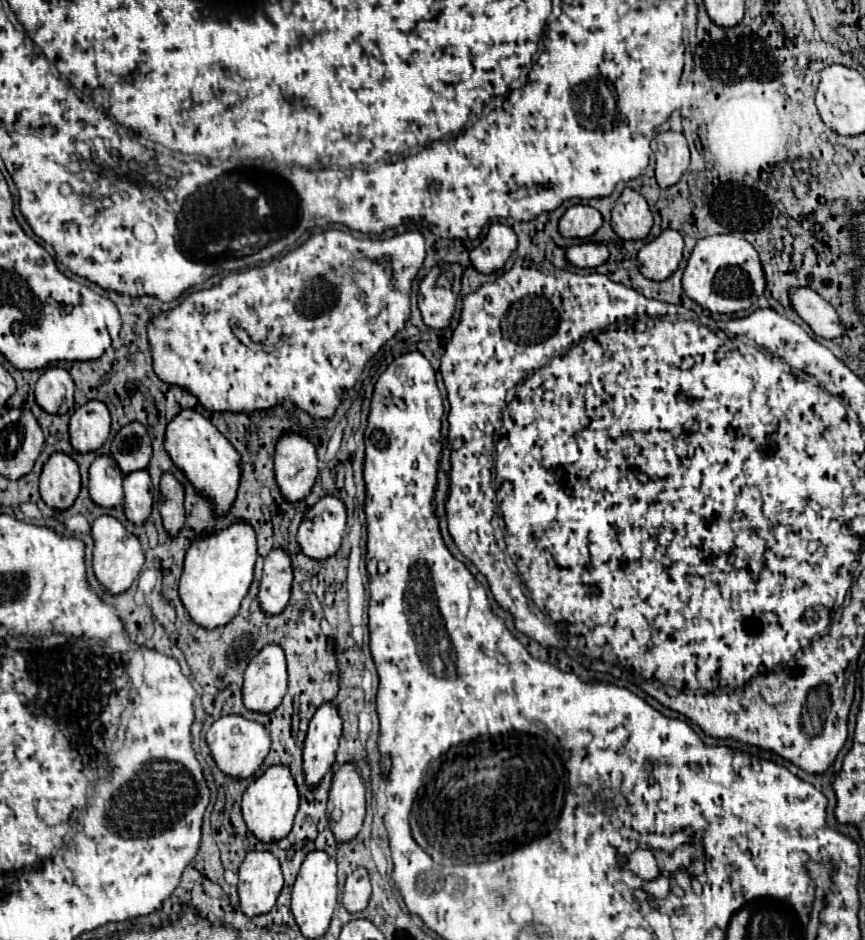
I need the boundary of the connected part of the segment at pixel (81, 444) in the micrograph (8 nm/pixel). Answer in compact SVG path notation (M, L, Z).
M87 401L81 405L69 423L71 445L77 453L97 451L109 437L111 417L101 401Z

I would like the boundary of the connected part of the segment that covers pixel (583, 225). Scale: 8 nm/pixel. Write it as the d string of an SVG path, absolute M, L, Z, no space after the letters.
M573 205L559 221L559 233L563 237L589 237L603 225L601 213L591 205Z

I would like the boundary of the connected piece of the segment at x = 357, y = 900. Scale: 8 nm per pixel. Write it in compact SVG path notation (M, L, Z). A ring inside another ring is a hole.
M359 867L347 877L347 883L345 883L345 889L343 889L343 899L341 899L343 907L349 913L361 913L367 907L369 897L371 897L369 875L363 867Z

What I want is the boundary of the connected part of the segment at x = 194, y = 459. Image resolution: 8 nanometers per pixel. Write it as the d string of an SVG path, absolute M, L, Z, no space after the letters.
M193 409L181 411L165 431L165 451L177 469L185 473L189 483L197 487L197 493L205 495L205 499L213 505L213 515L221 517L231 511L241 481L241 457L209 419Z

